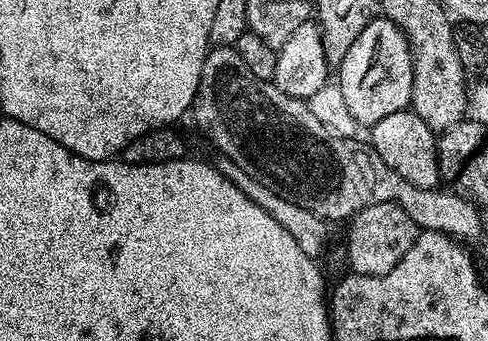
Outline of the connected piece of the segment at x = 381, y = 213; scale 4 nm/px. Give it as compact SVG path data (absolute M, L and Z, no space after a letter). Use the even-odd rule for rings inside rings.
M396 202L364 206L349 219L348 226L350 235L344 238L344 243L349 269L353 273L368 276L376 276L396 268L404 252L412 248L420 233L420 227L412 220L412 216L408 216L408 212L404 212L404 208L400 208Z

